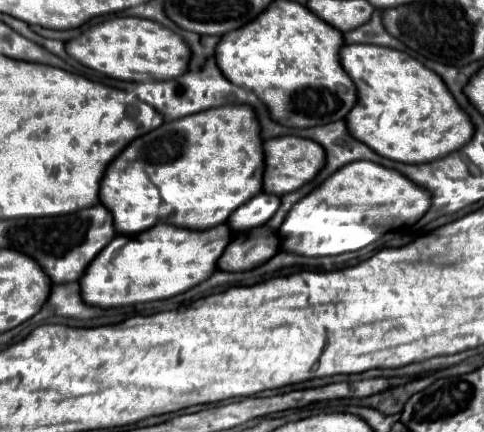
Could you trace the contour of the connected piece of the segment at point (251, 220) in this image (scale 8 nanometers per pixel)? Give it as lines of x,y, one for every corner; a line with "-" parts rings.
259,193
253,199
249,199
247,203
243,203
243,207
239,207
229,219
227,225
233,233
239,231
247,231
247,229
255,229
265,225
273,213
279,207
279,197
277,195
267,195
267,193

